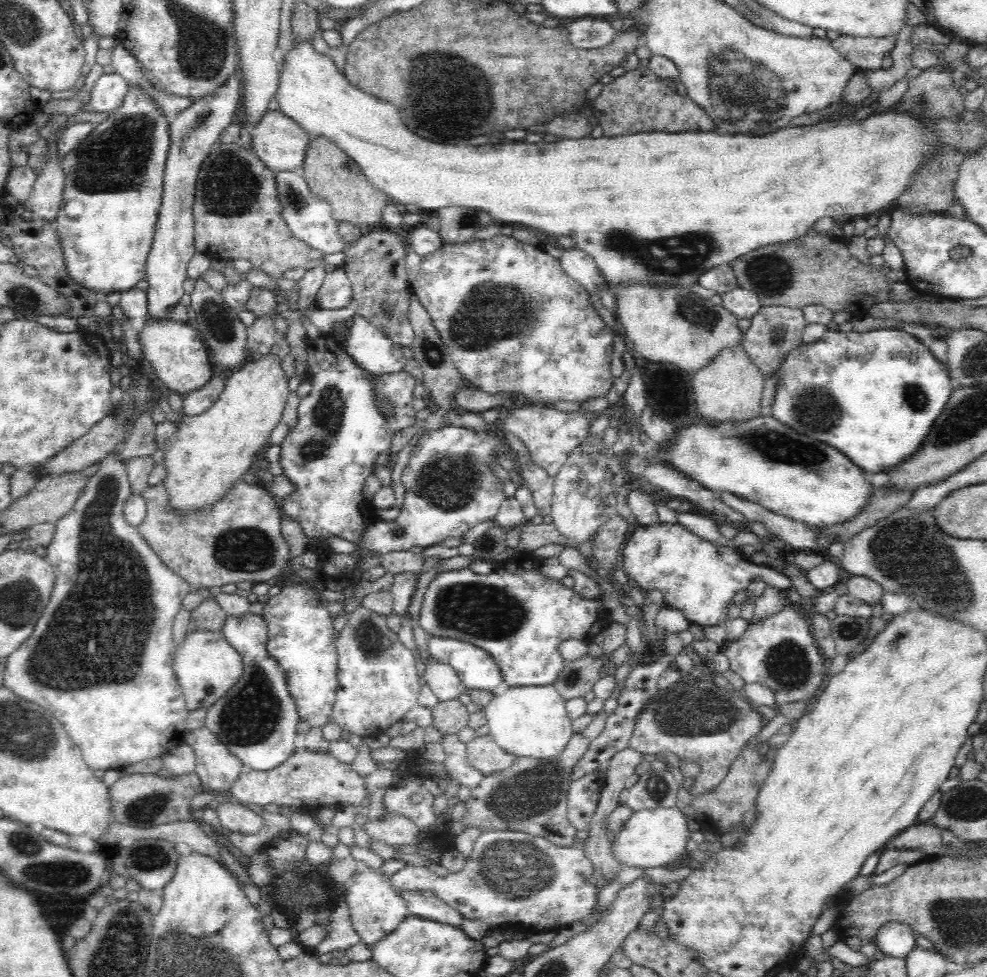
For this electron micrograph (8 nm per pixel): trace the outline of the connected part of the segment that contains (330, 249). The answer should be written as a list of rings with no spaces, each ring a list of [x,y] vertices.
[[[298,166],[294,170],[276,172],[275,181],[278,201],[280,201],[280,215],[292,234],[308,246],[320,249],[325,255],[344,252],[346,244],[338,233],[338,223],[334,220],[331,206],[326,201],[318,200],[309,191],[303,177],[303,166]]]

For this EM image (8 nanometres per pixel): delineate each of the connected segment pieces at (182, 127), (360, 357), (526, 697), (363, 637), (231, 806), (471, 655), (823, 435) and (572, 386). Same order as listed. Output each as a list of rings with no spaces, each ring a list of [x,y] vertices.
[[[239,70],[230,76],[230,78],[220,88],[214,89],[214,92],[203,96],[200,100],[194,101],[186,110],[182,110],[174,120],[169,121],[168,131],[170,146],[166,154],[163,174],[163,197],[160,212],[157,220],[152,248],[146,258],[145,280],[148,282],[146,291],[146,310],[147,319],[165,319],[169,317],[169,312],[173,306],[176,306],[182,298],[182,283],[186,280],[186,267],[192,258],[196,248],[194,246],[194,231],[192,231],[192,202],[194,202],[194,192],[196,192],[196,180],[198,170],[202,160],[208,156],[212,145],[219,141],[219,135],[222,130],[230,124],[232,116],[236,112],[236,106],[240,104],[240,88],[242,79],[239,76]]]
[[[353,316],[353,325],[343,344],[354,363],[372,375],[391,374],[403,371],[407,358],[402,347],[396,345],[376,328],[366,317]]]
[[[552,685],[510,687],[504,694],[494,695],[486,707],[485,717],[489,734],[504,752],[518,759],[556,758],[564,752],[571,736],[575,733],[565,704],[566,701]]]
[[[362,605],[356,607],[348,614],[348,623],[338,633],[335,645],[338,688],[331,718],[343,730],[370,740],[402,721],[402,716],[417,705],[421,685],[416,658],[387,628],[384,616]]]
[[[224,801],[214,805],[214,810],[212,816],[218,817],[222,826],[232,833],[252,835],[263,828],[262,816],[252,812],[241,803]]]
[[[431,637],[430,656],[438,663],[446,663],[460,677],[466,691],[493,691],[503,681],[500,669],[490,653],[452,638]]]
[[[885,328],[876,329],[870,332],[831,332],[827,331],[826,335],[814,342],[813,344],[802,344],[796,350],[792,350],[790,354],[786,355],[786,360],[780,368],[780,372],[776,374],[780,384],[777,387],[776,398],[772,404],[772,417],[780,421],[783,425],[789,426],[806,436],[811,436],[816,440],[828,442],[830,446],[837,448],[842,454],[845,454],[856,467],[860,466],[866,472],[872,474],[887,473],[894,468],[898,468],[900,464],[905,463],[911,456],[918,452],[918,448],[922,448],[926,436],[930,434],[934,423],[946,410],[950,396],[952,396],[953,387],[950,381],[950,366],[948,362],[940,362],[936,356],[932,355],[932,351],[921,343],[918,338],[913,335],[903,332],[899,328]]]
[[[495,236],[490,240],[470,239],[456,244],[443,244],[438,250],[422,257],[417,275],[410,282],[412,292],[418,297],[421,305],[428,311],[433,325],[436,327],[442,343],[446,346],[458,373],[464,377],[471,386],[491,396],[516,393],[521,405],[530,406],[553,406],[561,401],[582,405],[596,398],[606,398],[608,392],[614,386],[614,377],[611,372],[611,358],[614,347],[613,330],[600,317],[598,311],[590,302],[587,290],[573,278],[570,278],[561,267],[558,258],[550,255],[546,250],[538,250],[531,243],[522,243],[514,236]]]

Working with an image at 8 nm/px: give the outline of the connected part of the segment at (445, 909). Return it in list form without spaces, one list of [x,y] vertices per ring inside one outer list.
[[[406,890],[402,891],[402,899],[404,899],[407,911],[411,915],[454,925],[456,928],[463,928],[462,915],[432,893],[428,896],[422,896],[416,890]]]

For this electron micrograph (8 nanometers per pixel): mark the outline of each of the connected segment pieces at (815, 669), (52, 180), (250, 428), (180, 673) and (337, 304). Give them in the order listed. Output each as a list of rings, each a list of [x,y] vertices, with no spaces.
[[[792,607],[783,609],[762,624],[749,624],[740,638],[728,641],[722,650],[730,660],[729,669],[740,674],[744,682],[758,682],[774,691],[776,706],[800,701],[808,705],[822,691],[830,664],[813,637],[812,626]]]
[[[58,141],[49,146],[46,164],[40,176],[36,177],[26,208],[42,220],[54,223],[56,214],[64,205],[65,172],[61,165],[62,158],[59,157]]]
[[[264,356],[255,362],[246,361],[240,368],[230,372],[222,395],[209,410],[197,416],[185,416],[178,430],[162,444],[162,463],[166,479],[162,482],[168,493],[168,513],[181,519],[200,511],[209,511],[219,503],[234,486],[253,472],[260,457],[270,446],[272,430],[281,424],[287,405],[289,380],[282,371],[281,361],[276,356]]]
[[[198,631],[187,634],[180,646],[175,646],[174,672],[182,687],[187,707],[207,710],[226,696],[243,675],[242,656],[225,639],[222,633]]]
[[[343,268],[329,272],[314,298],[315,306],[322,310],[340,310],[353,302],[350,279]]]

